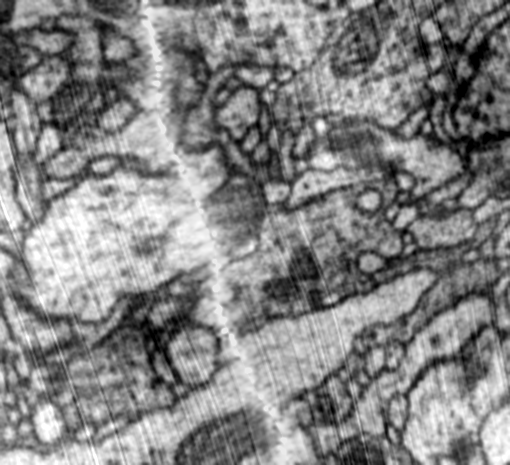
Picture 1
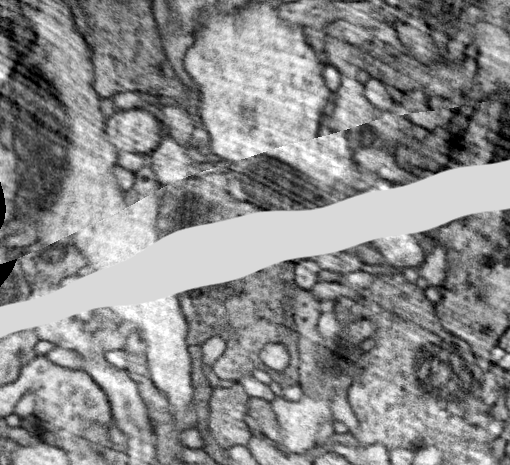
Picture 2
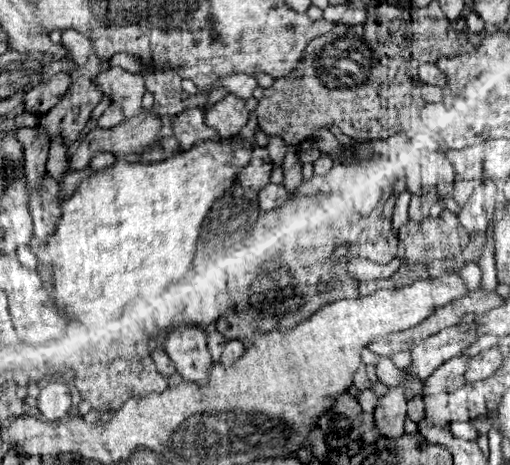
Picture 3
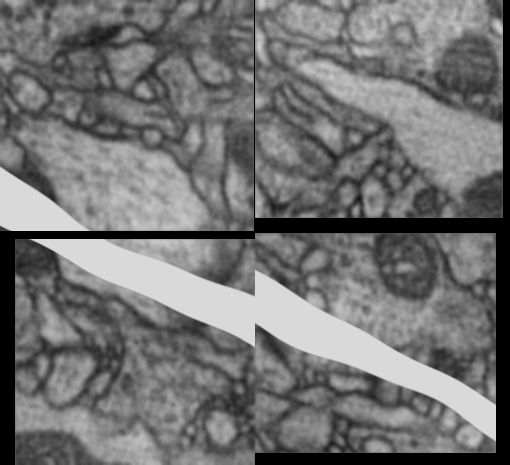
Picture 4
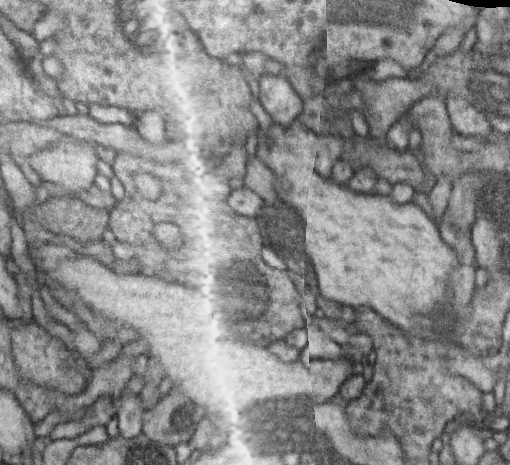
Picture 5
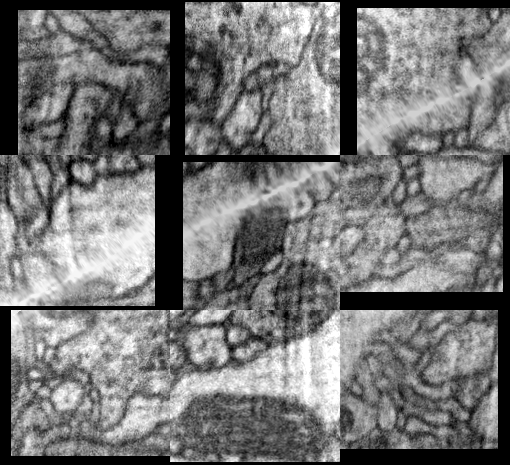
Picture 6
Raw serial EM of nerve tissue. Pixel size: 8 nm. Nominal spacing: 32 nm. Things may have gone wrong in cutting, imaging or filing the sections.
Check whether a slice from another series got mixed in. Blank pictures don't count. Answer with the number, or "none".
none

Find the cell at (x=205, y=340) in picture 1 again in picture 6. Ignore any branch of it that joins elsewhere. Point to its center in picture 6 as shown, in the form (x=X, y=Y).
(x=207, y=348)

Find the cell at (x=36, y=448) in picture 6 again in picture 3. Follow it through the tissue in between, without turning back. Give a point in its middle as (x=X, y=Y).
(x=12, y=462)

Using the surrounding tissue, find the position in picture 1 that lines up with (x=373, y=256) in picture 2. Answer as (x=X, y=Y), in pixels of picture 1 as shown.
(x=252, y=135)

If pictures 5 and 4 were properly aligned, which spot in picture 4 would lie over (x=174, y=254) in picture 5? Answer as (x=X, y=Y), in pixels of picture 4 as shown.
(x=409, y=55)

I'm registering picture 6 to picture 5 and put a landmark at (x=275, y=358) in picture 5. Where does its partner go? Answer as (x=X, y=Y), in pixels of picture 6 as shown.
(x=257, y=356)

